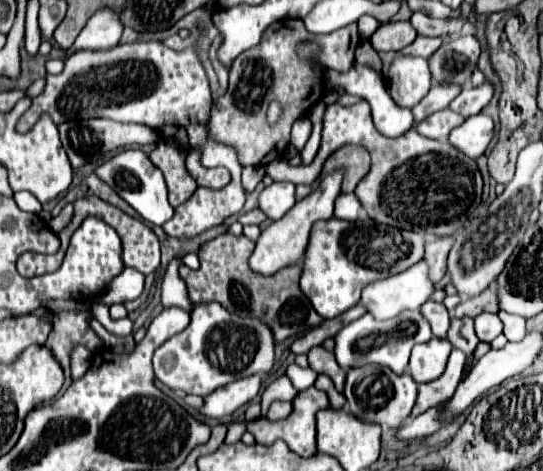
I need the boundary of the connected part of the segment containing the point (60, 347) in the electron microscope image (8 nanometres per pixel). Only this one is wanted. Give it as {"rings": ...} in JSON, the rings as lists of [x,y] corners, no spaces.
{"rings":[[[55,312],[53,314],[53,330],[45,342],[45,346],[51,350],[55,360],[61,364],[63,370],[69,368],[69,354],[73,346],[83,344],[91,352],[103,346],[99,336],[89,328],[91,314],[89,312]]]}

